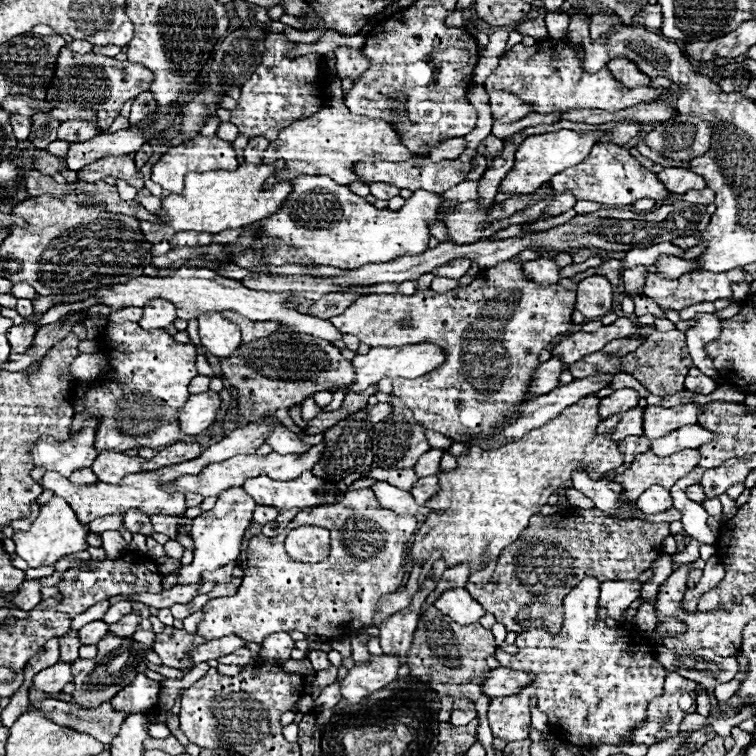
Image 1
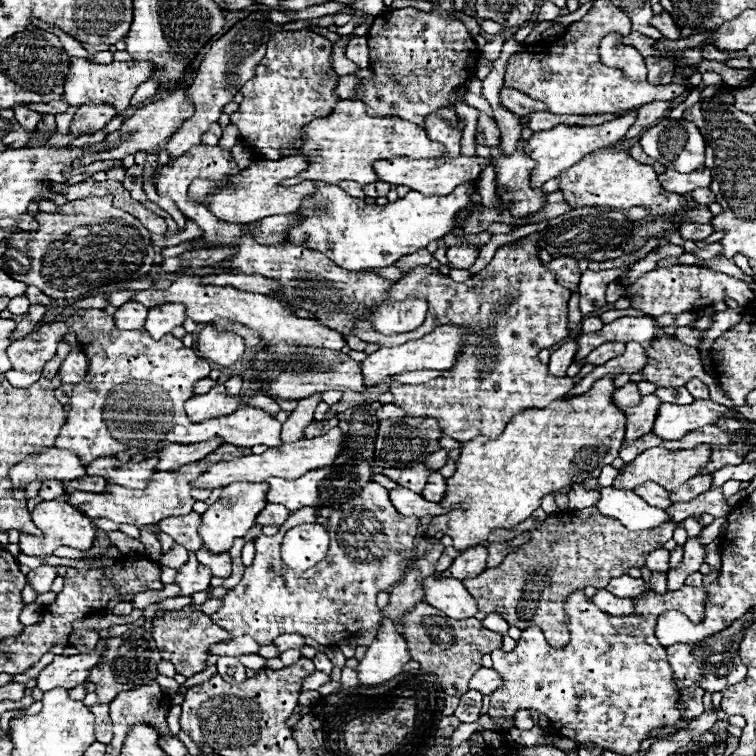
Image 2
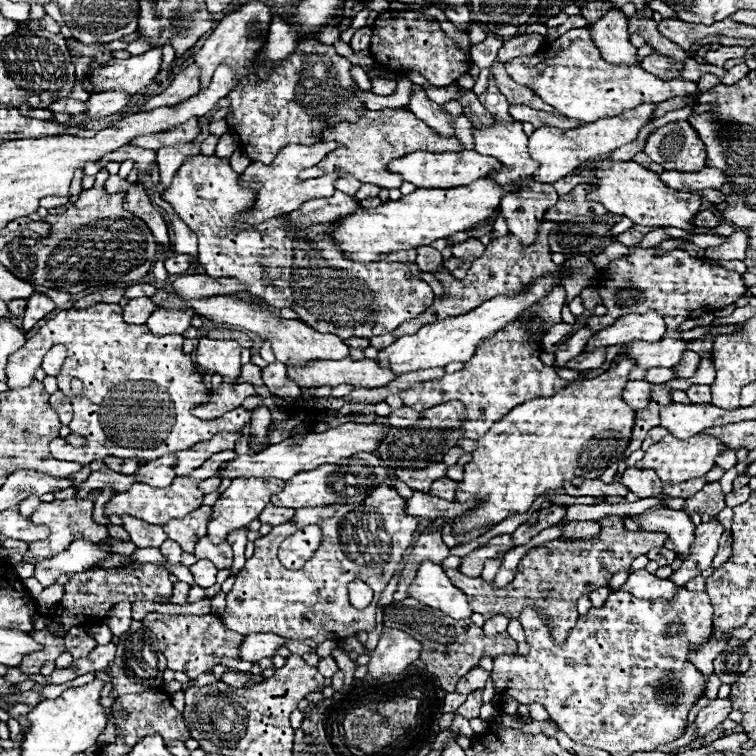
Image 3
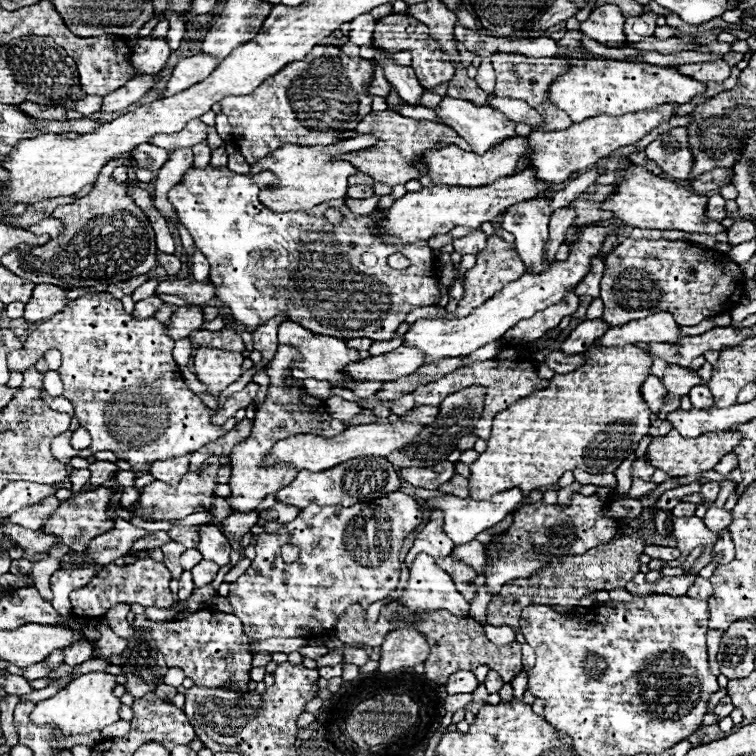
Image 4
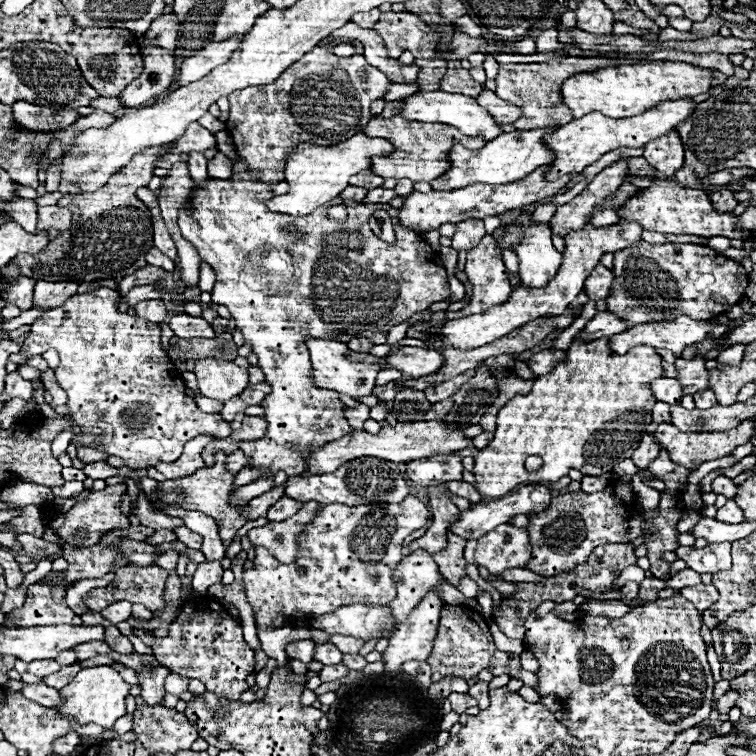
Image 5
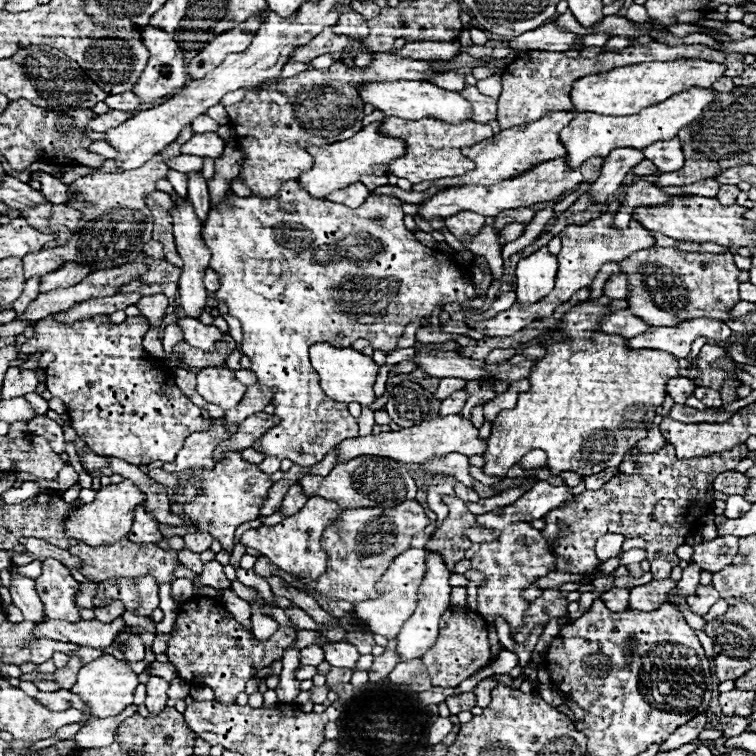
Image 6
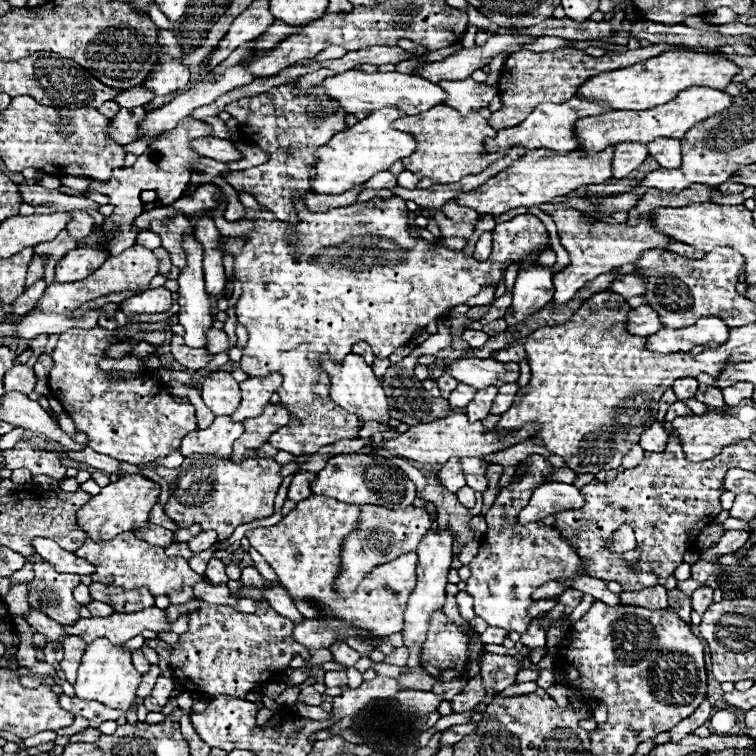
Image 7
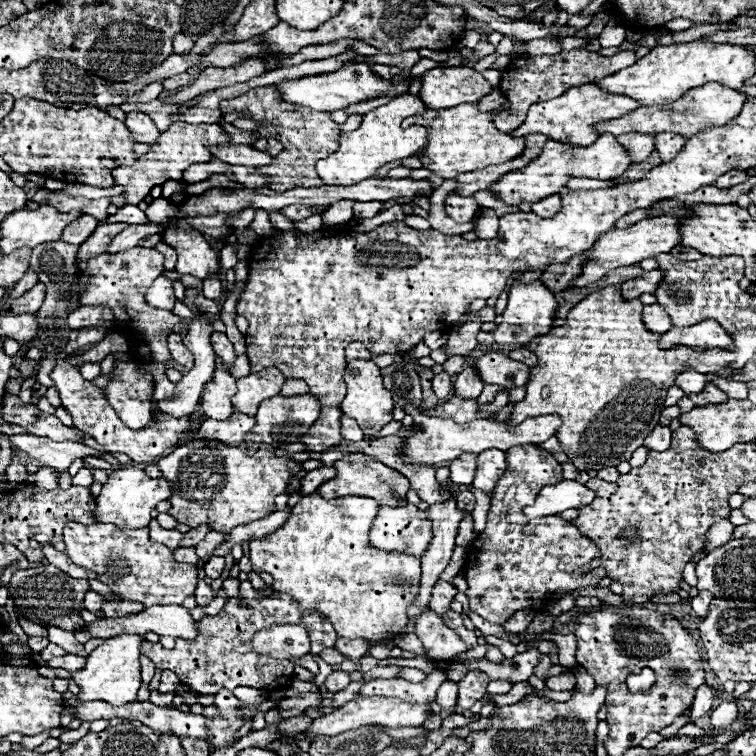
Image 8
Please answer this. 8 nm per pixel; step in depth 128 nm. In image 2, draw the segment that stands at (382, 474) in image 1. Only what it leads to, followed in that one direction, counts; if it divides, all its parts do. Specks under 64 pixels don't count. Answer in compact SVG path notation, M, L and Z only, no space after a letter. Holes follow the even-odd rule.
M416 464L416 468L404 468L404 472L396 472L392 468L384 468L382 474L388 476L390 480L394 480L396 484L404 486L404 488L410 488L412 492L422 492L424 490L424 484L426 484L426 478L432 470L428 470L424 464Z

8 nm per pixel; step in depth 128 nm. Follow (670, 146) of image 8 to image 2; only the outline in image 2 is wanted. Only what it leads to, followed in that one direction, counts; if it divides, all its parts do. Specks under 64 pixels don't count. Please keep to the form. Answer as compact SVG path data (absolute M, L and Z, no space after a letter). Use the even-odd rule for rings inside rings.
M684 118L662 120L644 130L640 144L656 162L678 172L692 172L704 162L704 138L698 126Z

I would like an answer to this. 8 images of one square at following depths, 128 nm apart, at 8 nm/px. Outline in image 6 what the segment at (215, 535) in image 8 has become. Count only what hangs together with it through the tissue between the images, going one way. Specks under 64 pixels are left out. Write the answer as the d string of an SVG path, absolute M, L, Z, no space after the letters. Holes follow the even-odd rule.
M208 532L188 533L186 536L182 536L182 538L186 542L186 548L192 550L192 552L198 552L198 554L208 550L214 540L213 536Z

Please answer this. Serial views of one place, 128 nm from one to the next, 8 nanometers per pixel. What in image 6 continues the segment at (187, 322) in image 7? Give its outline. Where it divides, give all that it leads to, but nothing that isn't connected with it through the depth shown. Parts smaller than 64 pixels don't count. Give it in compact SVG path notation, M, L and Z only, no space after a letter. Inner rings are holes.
M188 196L184 198L174 198L174 206L170 210L172 218L174 218L174 240L176 240L176 248L178 248L178 254L182 256L184 260L184 266L182 266L182 276L178 280L178 298L180 298L180 306L184 308L186 316L190 318L196 318L204 308L206 308L206 298L208 298L208 292L204 290L204 270L208 268L208 260L210 260L210 252L208 248L204 246L204 242L200 240L200 228L202 228L202 222L198 222L198 216L194 212L194 206L190 202Z

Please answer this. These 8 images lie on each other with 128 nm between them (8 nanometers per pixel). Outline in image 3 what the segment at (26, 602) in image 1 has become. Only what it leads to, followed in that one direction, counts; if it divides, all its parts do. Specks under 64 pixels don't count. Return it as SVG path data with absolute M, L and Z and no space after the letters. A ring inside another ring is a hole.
M78 540L76 544L68 546L68 550L42 560L36 564L34 578L46 588L56 582L58 576L68 574L68 572L84 572L96 566L100 560L110 556L110 546L96 546L86 540Z

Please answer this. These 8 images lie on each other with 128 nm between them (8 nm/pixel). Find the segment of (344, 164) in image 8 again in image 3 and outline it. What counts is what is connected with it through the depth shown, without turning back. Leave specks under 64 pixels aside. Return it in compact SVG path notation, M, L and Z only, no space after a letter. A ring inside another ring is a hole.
M318 142L312 146L296 146L290 144L286 146L272 164L264 166L260 162L252 162L244 174L240 176L240 180L244 182L260 182L262 188L256 192L256 200L254 206L248 212L242 212L238 216L238 220L246 220L246 222L264 222L268 218L274 216L282 216L282 214L290 214L294 210L298 210L304 202L314 200L314 198L328 198L334 194L334 180L338 176L320 176L320 178L312 178L312 180L298 180L298 174L304 168L310 168L314 164L318 164L330 150L336 150L338 144L336 142Z

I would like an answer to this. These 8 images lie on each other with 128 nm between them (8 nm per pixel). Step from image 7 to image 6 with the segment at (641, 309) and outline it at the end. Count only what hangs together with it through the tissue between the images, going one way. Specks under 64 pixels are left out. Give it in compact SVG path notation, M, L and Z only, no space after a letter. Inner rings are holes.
M628 310L610 312L608 316L604 316L600 320L600 332L618 334L622 338L632 338L646 330L648 330L648 326L642 320L636 320L636 316L632 316L632 312L628 312Z

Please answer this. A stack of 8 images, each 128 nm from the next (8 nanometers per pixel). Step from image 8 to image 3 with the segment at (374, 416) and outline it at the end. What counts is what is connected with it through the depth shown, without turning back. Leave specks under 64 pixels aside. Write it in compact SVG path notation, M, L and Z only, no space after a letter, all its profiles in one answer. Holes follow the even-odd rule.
M170 294L160 308L194 308L196 314L218 322L218 324L228 324L232 328L248 330L258 334L262 340L268 340L272 346L272 352L278 362L292 362L292 364L304 364L308 360L342 360L344 356L350 356L350 348L338 338L336 334L322 334L302 320L286 320L278 318L278 310L266 308L260 302L254 300L244 300L236 294L232 296L208 296L200 300L184 300L178 294Z

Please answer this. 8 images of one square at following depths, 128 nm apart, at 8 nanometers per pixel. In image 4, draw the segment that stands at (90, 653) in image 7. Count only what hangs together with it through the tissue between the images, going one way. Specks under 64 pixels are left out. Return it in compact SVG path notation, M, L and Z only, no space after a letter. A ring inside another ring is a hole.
M90 672L84 674L80 678L76 678L74 682L70 682L64 690L60 690L56 696L42 700L36 704L36 708L32 710L32 722L38 726L44 724L52 724L56 726L56 730L60 730L66 736L76 736L76 734L90 734L94 730L102 730L108 724L114 724L118 718L118 710L120 710L120 700L112 694L116 682L112 674L106 672Z

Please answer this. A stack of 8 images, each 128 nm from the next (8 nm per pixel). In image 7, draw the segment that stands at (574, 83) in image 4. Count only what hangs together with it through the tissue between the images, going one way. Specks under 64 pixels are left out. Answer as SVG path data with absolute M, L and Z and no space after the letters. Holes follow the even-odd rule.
M676 50L664 52L660 56L654 56L628 68L592 76L578 88L576 96L604 104L606 108L614 110L646 110L652 106L660 106L668 100L674 100L682 90L690 86L710 86L724 90L732 82L732 76L736 76L738 72L740 68L730 60L722 58L720 54L698 54L692 50Z

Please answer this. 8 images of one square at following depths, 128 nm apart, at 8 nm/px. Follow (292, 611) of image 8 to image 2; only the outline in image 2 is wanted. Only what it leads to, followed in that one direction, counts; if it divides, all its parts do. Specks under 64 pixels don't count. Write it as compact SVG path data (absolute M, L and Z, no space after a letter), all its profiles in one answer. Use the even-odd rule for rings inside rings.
M192 608L170 610L164 616L152 620L152 636L156 640L156 648L162 656L162 660L172 662L176 666L176 672L184 674L186 678L204 670L204 664L206 664L206 658L208 658L208 648L212 644L232 638L222 628L216 628L216 624L212 624L212 620L210 620L210 616L196 612Z

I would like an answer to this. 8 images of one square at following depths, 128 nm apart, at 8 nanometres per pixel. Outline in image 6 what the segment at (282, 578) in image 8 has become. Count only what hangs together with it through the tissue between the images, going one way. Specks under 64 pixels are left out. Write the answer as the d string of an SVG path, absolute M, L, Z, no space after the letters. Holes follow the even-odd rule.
M308 498L304 508L296 512L294 516L282 520L276 526L260 526L254 530L246 530L240 538L240 542L248 548L258 550L262 556L270 558L280 570L290 572L294 576L320 576L326 570L326 554L320 546L320 538L324 528L334 522L340 516L340 508L336 502L324 500L324 498ZM410 548L404 554L396 556L396 560L390 564L388 572L376 582L376 588L380 592L380 598L366 600L354 606L354 614L360 622L364 622L370 632L380 634L388 640L396 638L402 624L412 616L418 604L418 588L422 584L422 578L426 574L426 552L424 548ZM300 630L298 634L296 634L296 650L302 650L302 648L306 648L308 644L316 644L316 632L312 632L312 630Z

